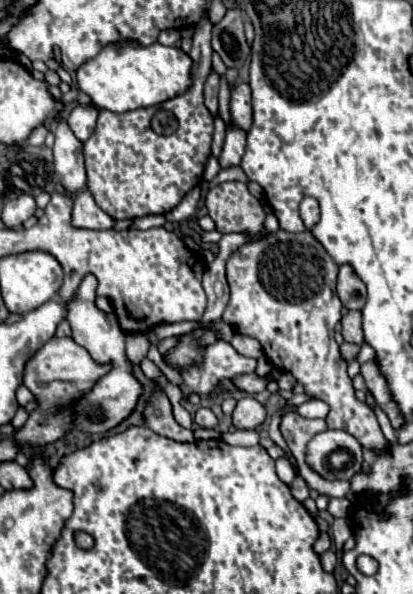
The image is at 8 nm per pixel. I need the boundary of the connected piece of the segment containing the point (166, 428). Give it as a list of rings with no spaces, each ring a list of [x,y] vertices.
[[[157,387],[157,393],[149,399],[149,405],[145,409],[145,419],[147,419],[147,427],[153,429],[157,435],[163,435],[167,439],[179,441],[179,443],[193,443],[193,431],[183,429],[171,413],[171,403],[165,397],[165,393]]]

